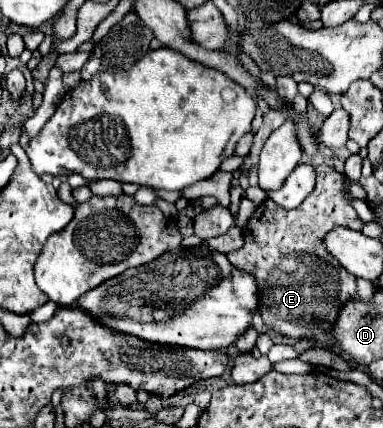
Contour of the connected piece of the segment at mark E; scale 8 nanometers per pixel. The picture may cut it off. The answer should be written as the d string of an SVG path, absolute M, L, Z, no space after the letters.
M325 164L315 170L317 186L299 208L287 210L273 200L263 202L243 228L245 246L227 254L231 264L255 274L259 282L261 316L269 328L287 338L327 334L341 308L357 296L357 278L327 252L323 240L337 226L361 230L363 220L343 192L343 176Z

